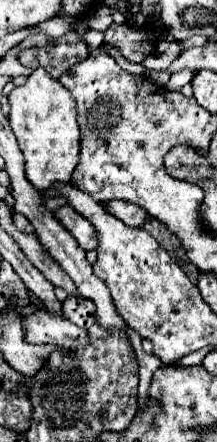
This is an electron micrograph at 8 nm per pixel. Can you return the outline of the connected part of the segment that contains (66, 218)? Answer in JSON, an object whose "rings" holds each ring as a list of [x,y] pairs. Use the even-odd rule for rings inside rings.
{"rings":[[[69,205],[67,207],[61,207],[59,211],[55,211],[55,217],[59,219],[59,223],[77,239],[77,243],[85,249],[85,251],[91,251],[91,249],[97,249],[97,231],[95,227],[91,225],[89,219],[85,219],[81,213],[77,213],[75,209],[71,209]]]}

